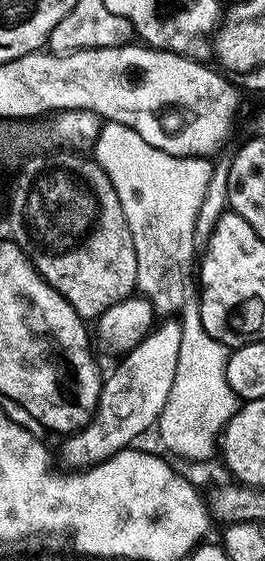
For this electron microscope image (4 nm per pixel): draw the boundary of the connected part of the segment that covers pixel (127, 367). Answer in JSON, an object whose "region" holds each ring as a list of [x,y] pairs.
{"region":[[[172,318],[165,324],[157,323],[148,337],[129,352],[123,353],[120,365],[103,377],[100,385],[100,401],[96,414],[86,427],[65,435],[60,456],[72,470],[92,468],[109,460],[115,452],[129,447],[136,439],[159,421],[162,410],[170,398],[174,386],[174,374],[178,370],[178,346],[182,344],[179,321]]]}

